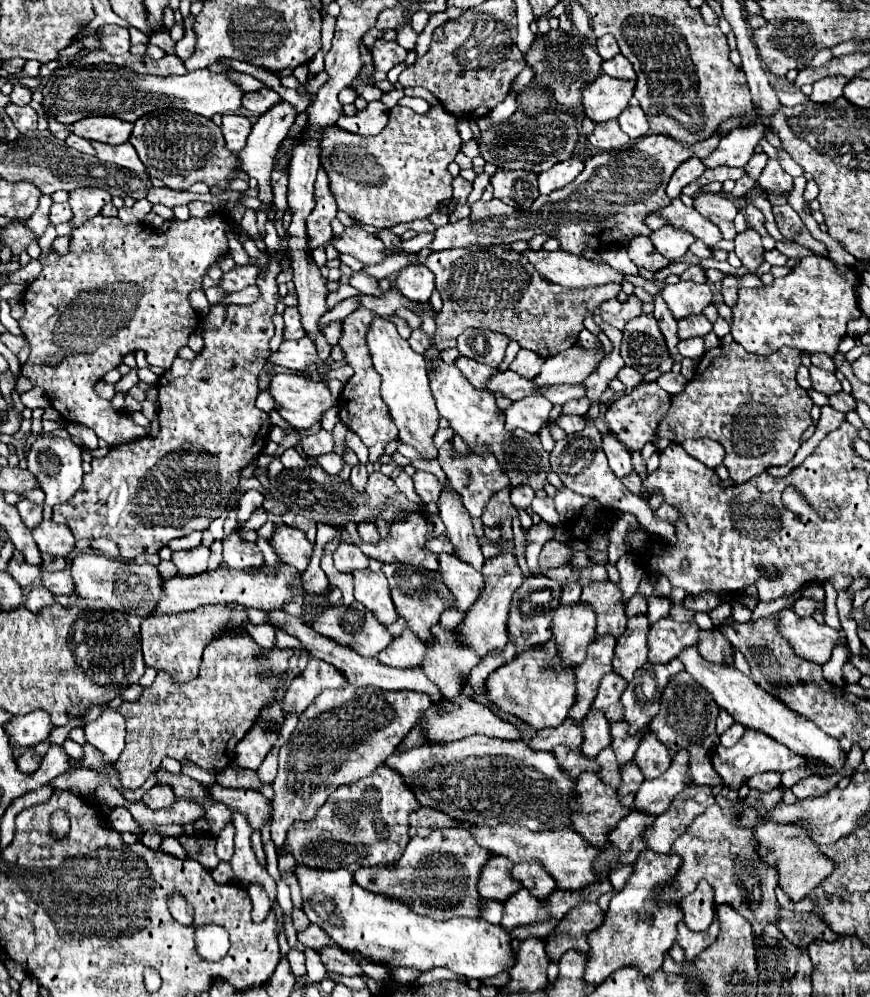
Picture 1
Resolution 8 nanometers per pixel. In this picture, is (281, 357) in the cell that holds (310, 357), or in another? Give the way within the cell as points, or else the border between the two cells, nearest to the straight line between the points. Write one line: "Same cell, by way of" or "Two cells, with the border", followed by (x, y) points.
Same cell, by way of (296, 355)

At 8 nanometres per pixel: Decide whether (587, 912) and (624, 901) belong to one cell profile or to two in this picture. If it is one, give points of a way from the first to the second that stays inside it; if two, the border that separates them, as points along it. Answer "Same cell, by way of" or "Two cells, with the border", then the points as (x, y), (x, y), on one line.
Two cells, with the border (587, 954), (589, 953), (588, 935), (592, 934), (592, 931), (595, 931), (598, 927), (602, 926), (602, 923), (605, 919), (605, 914)

